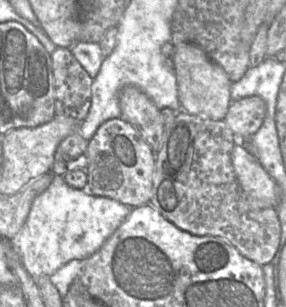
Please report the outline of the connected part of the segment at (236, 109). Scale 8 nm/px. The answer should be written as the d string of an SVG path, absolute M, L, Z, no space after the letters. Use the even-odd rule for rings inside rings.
M245 97L230 103L224 122L237 139L252 138L262 126L266 110L261 97Z

